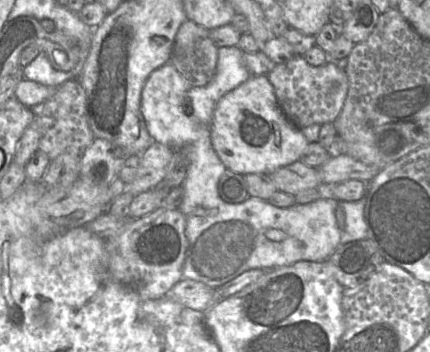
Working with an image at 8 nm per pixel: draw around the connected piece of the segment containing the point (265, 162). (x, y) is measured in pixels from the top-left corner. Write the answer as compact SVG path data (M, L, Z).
M254 75L224 95L213 113L210 137L224 166L238 174L272 174L300 160L309 142L278 104L267 75Z

